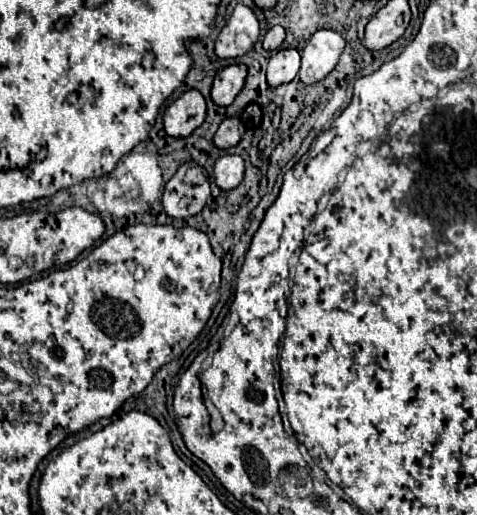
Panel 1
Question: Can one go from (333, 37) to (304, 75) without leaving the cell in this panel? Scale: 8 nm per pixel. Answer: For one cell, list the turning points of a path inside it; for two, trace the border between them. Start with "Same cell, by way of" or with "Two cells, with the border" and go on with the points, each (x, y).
Same cell, by way of (305, 67)

